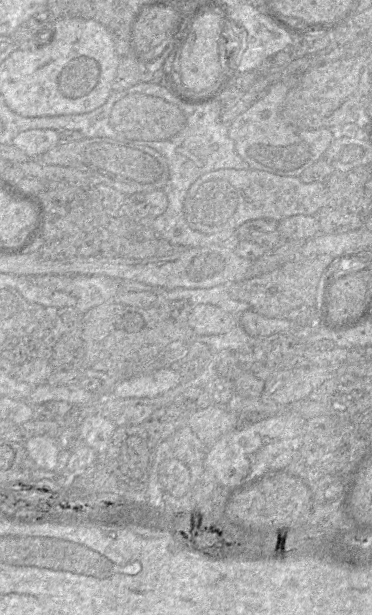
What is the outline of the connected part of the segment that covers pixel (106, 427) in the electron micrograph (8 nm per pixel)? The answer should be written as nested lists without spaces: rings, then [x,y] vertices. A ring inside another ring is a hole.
[[[85,414],[80,417],[80,442],[94,449],[102,456],[108,448],[116,424],[98,414]]]

